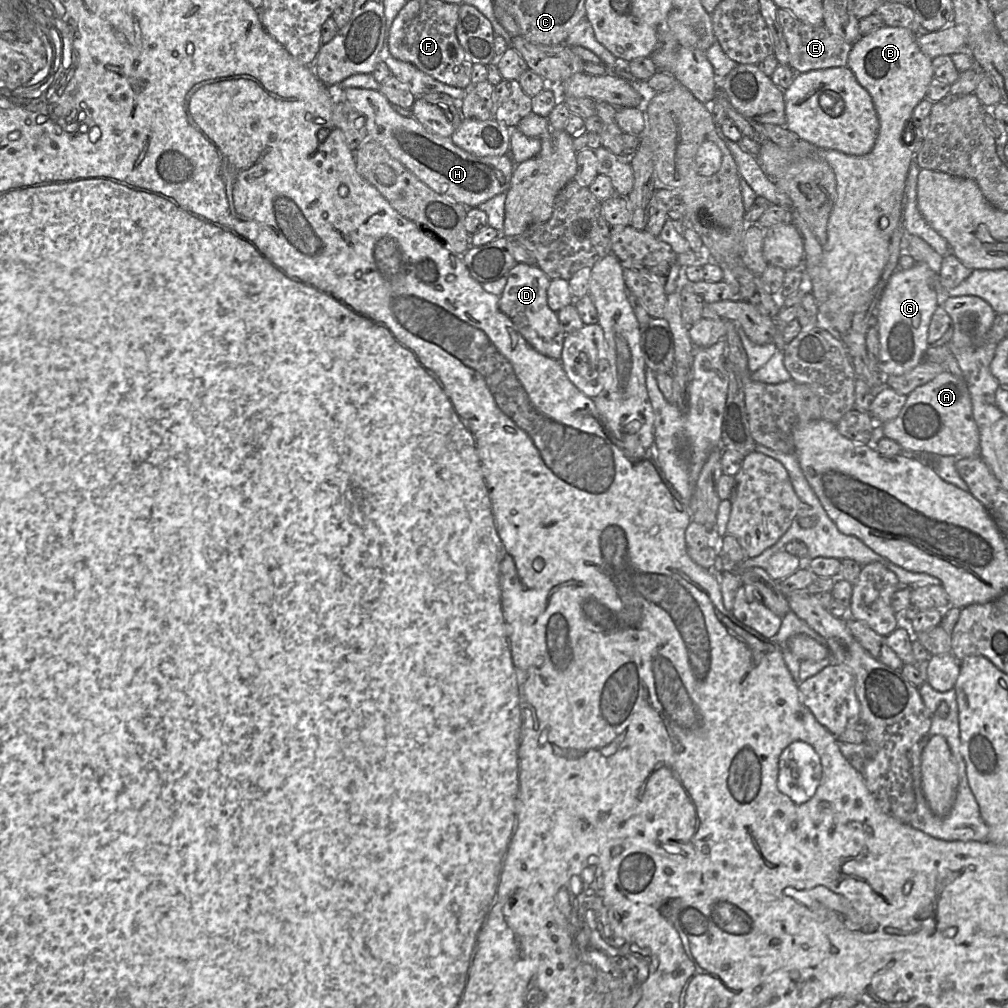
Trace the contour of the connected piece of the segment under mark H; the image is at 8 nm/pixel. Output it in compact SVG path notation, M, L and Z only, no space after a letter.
M350 87L343 90L343 95L365 117L368 139L382 145L393 158L435 192L473 208L509 190L515 169L510 154L472 155L455 145L450 137L431 132L413 116L397 113L380 90Z

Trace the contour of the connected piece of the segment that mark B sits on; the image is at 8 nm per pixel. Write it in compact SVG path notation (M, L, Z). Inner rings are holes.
M884 27L862 36L853 44L848 67L859 84L871 95L879 120L879 132L873 149L862 156L852 156L832 149L820 149L819 156L832 168L836 178L836 201L827 224L827 241L822 246L823 260L829 274L829 327L835 334L843 335L851 329L852 319L861 300L878 283L889 258L892 234L903 215L903 197L913 152L908 147L905 125L911 123L915 107L926 98L934 72L932 60L919 48L917 34L902 27ZM881 217L888 219L888 226L881 229Z

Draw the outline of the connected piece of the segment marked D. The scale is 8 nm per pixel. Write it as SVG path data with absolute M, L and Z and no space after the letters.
M517 263L508 272L508 281L499 298L498 307L514 324L524 339L539 353L560 361L566 334L559 321L557 312L551 310L547 302L547 290L551 279L539 268L538 265Z

